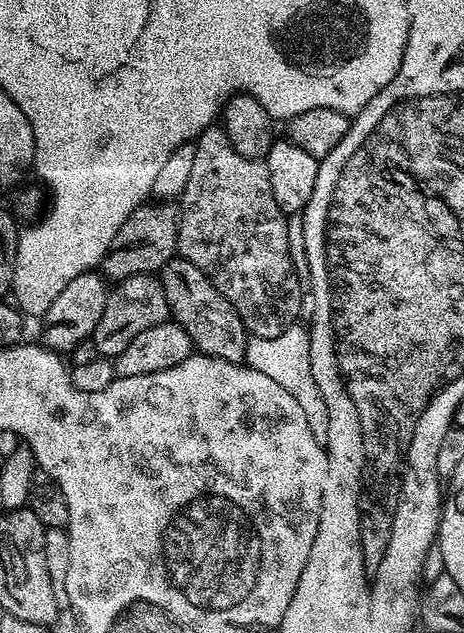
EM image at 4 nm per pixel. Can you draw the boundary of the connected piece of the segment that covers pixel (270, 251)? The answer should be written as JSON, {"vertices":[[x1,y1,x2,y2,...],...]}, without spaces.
{"vertices":[[211,127,198,134,196,138,196,160,188,178,188,187,184,187,180,198,178,253,185,257,186,260,191,261,196,267,200,267,200,271,204,271,204,275,208,275,208,279,224,294,228,299,228,303,232,303,232,307,238,312,240,319,244,323,247,334,263,337,264,339,272,339,284,332,289,325,295,324,299,320,298,312,302,309,302,285,298,282,299,270,292,263,290,252,288,251,286,219,287,214,282,213,280,207,276,207,276,198,272,196,272,183,268,180,265,160,253,161,252,159,244,159,244,155,240,155,240,151,236,151,228,143,228,135,225,128]]}

